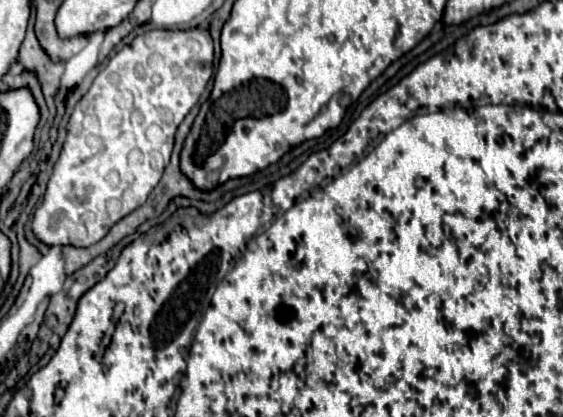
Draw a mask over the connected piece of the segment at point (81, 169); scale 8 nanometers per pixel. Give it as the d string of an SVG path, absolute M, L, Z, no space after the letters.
M206 28L176 32L150 30L136 36L132 44L126 44L108 60L68 120L60 158L52 168L46 194L34 212L32 232L42 244L74 248L92 246L100 242L120 218L146 202L170 162L176 128L200 100L212 78L212 60L214 46Z

